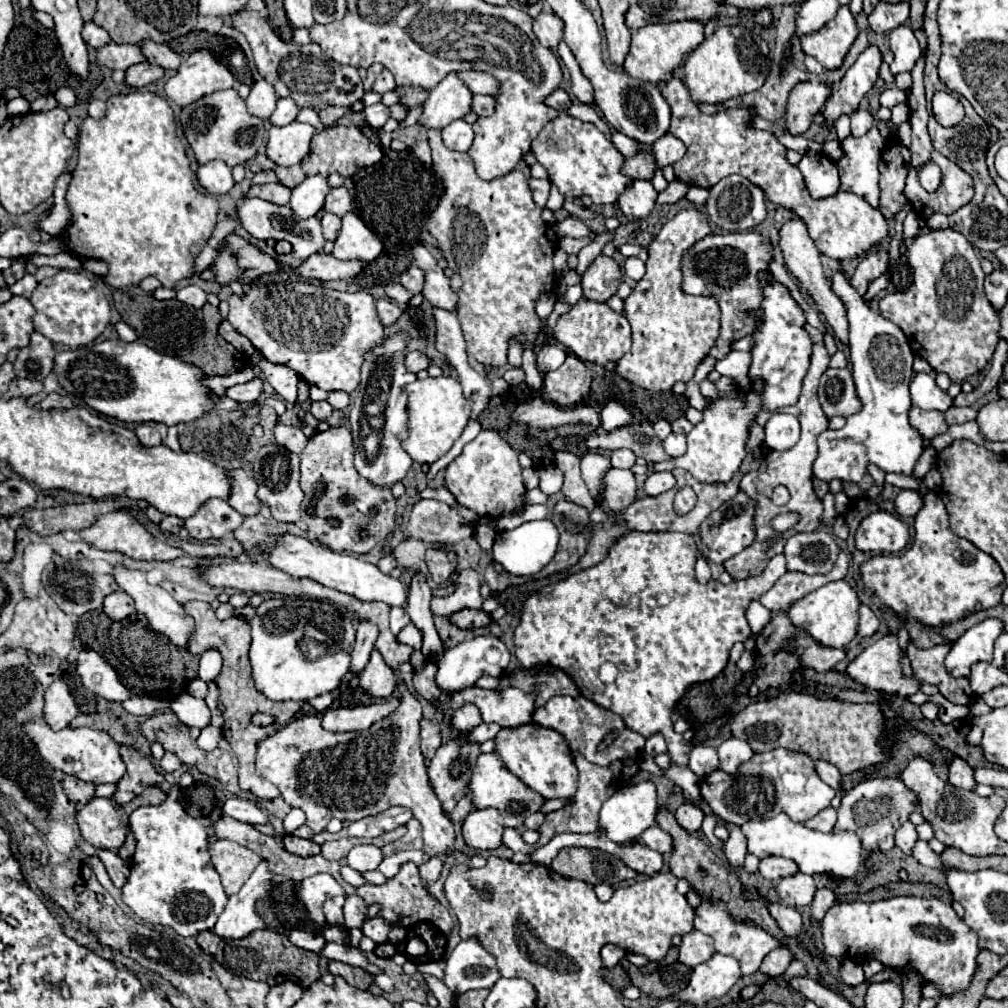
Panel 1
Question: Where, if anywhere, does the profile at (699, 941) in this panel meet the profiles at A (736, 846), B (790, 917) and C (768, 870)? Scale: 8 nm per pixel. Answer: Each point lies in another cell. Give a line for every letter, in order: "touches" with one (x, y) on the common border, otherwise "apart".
A: apart
B: apart
C: apart

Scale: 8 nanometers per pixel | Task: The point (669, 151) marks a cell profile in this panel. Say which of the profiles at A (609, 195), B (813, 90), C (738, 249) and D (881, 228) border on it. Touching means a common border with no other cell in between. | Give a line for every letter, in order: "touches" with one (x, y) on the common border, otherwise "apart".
A: apart
B: apart
C: apart
D: touches (682, 142)

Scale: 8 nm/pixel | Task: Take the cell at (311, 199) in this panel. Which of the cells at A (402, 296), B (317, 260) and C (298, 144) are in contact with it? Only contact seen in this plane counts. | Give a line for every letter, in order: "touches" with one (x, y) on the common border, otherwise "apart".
A: apart
B: apart
C: apart

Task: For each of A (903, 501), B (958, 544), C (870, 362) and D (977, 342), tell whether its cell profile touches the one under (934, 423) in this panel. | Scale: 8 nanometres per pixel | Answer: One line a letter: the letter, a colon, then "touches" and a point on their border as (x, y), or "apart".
A: apart
B: apart
C: touches (912, 425)
D: apart

